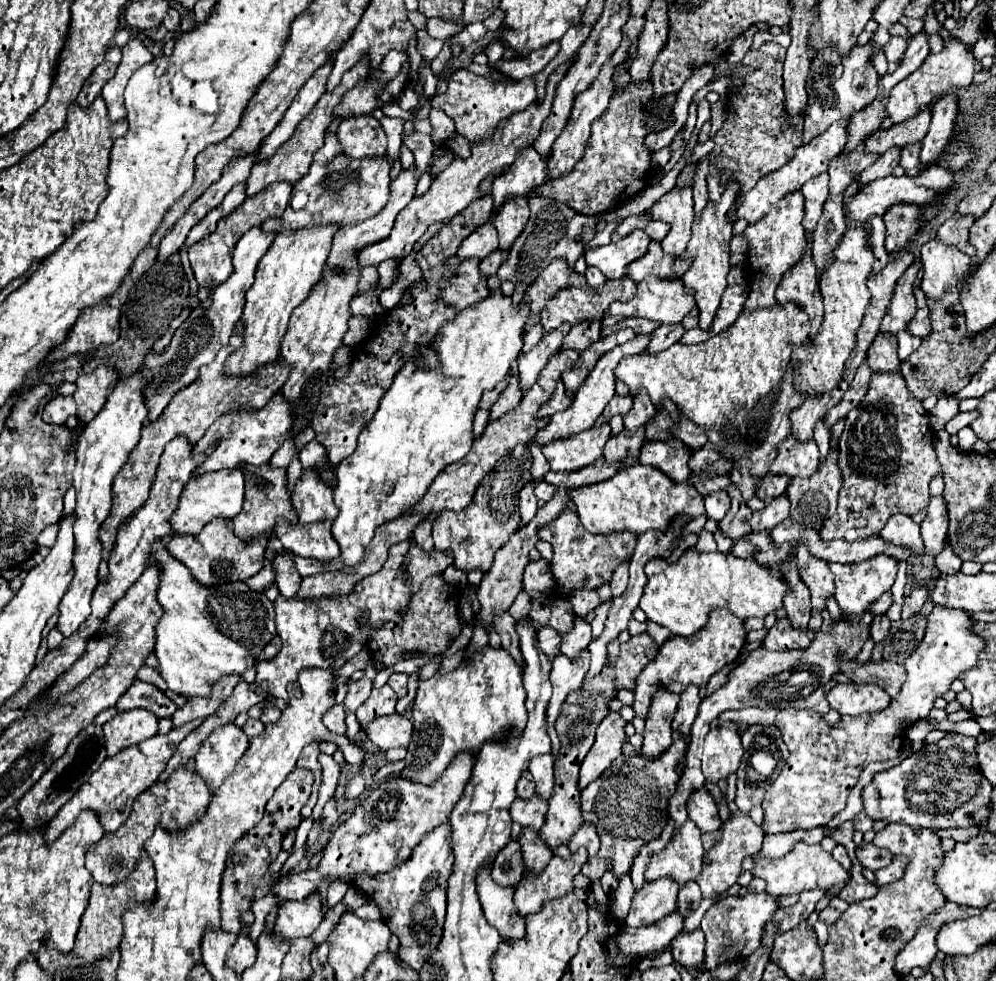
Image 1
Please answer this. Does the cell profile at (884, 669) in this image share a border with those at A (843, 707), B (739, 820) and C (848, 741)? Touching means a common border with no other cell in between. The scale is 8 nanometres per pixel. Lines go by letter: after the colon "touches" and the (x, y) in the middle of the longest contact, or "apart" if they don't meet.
A: touches (873, 684)
B: apart
C: touches (902, 682)

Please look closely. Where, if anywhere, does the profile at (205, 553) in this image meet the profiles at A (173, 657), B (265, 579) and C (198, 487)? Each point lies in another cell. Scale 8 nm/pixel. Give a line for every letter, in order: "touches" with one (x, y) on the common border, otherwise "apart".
A: touches (192, 574)
B: touches (256, 572)
C: touches (202, 528)

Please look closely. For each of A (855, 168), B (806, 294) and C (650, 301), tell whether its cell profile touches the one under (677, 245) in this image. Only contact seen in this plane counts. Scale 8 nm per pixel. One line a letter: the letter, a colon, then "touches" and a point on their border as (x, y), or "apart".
A: apart
B: apart
C: apart

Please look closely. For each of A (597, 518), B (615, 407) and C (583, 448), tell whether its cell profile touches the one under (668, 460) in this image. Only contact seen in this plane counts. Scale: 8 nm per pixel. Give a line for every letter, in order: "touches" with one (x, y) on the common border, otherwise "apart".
A: touches (662, 471)
B: apart
C: apart

